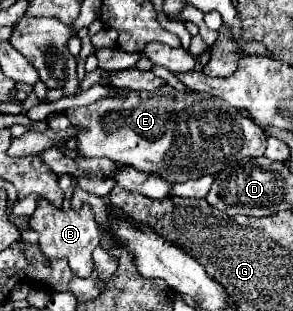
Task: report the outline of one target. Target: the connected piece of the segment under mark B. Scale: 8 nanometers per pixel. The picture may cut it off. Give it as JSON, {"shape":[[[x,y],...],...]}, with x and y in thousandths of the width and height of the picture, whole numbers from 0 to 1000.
{"shape":[[[133,637],[126,675],[99,701],[99,727],[133,746],[133,791],[160,830],[222,830],[235,862],[270,887],[297,894],[317,868],[311,810],[338,791],[338,727],[324,701],[311,701],[311,675],[283,662],[283,675],[208,675],[174,662],[154,637]]]}

